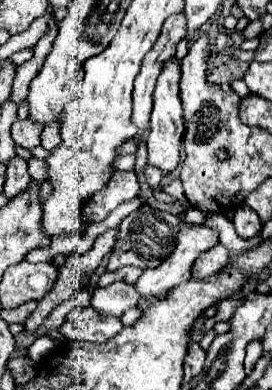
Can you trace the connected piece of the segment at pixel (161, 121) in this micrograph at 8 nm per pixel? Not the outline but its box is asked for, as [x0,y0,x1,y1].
[147,59,185,175]

